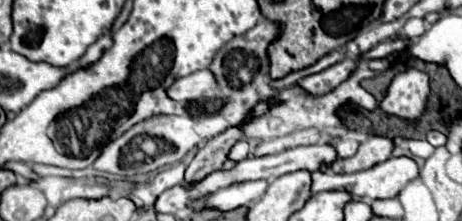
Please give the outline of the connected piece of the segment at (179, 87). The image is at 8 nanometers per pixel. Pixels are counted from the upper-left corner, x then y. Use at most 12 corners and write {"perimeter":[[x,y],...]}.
{"perimeter":[[209,69],[177,79],[169,97],[185,103],[204,103],[217,89]]}

